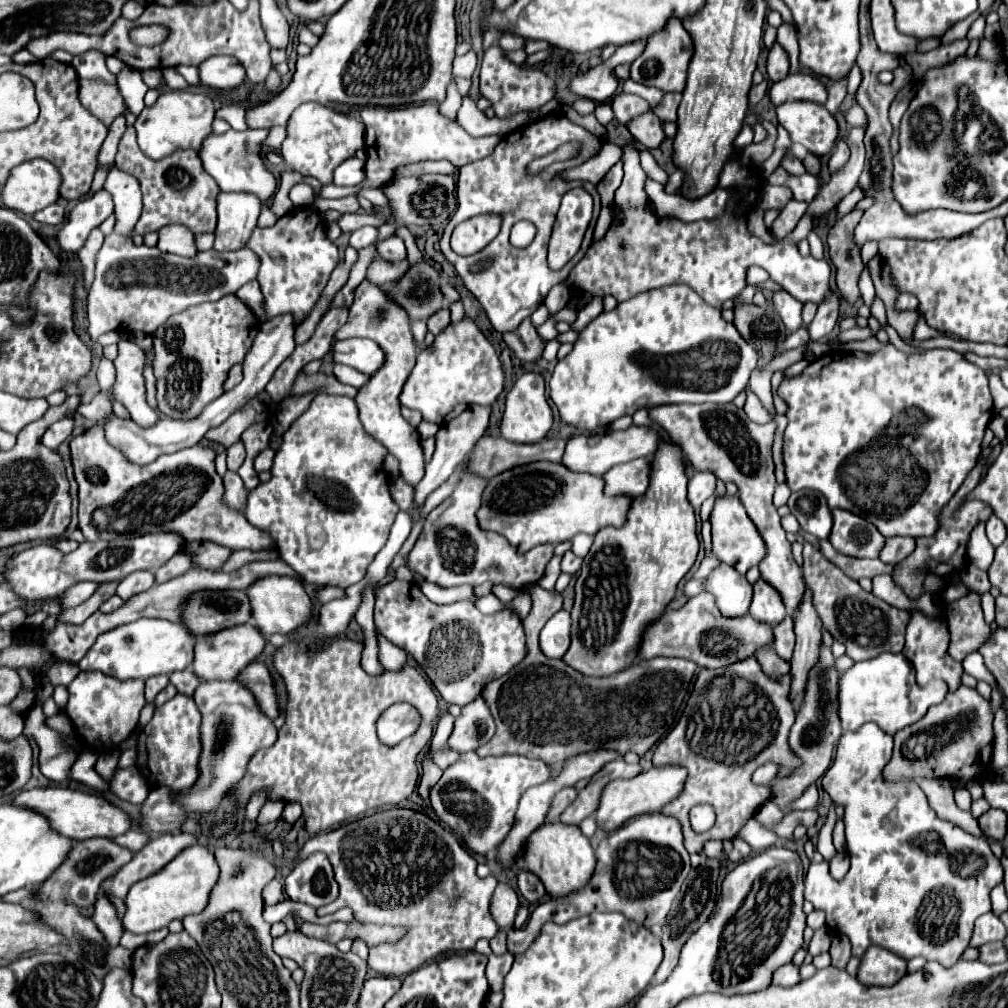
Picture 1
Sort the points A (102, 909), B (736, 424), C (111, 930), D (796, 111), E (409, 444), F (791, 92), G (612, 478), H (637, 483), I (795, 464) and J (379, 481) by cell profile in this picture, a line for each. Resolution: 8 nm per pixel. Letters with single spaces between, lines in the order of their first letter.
A C
B
D
E
F
G H
I
J

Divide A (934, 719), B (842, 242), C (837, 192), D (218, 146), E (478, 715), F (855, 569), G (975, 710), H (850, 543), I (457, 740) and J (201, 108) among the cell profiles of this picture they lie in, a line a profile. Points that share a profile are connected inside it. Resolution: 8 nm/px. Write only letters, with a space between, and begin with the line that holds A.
A G
B
C
D
E I
F
H
J

